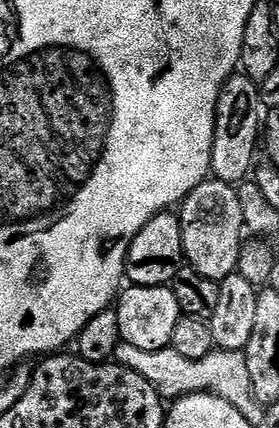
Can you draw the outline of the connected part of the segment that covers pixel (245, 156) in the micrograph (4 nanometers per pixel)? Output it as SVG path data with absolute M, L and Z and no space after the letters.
M243 71L233 73L222 87L216 104L214 143L210 151L210 173L215 180L236 187L253 172L252 159L262 137L262 117L256 114L256 109L258 110L257 82L250 80Z

